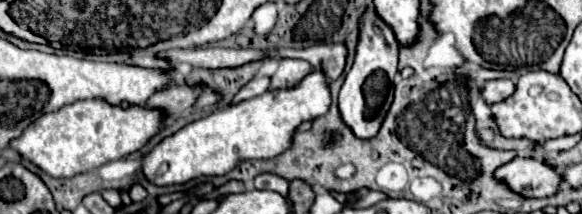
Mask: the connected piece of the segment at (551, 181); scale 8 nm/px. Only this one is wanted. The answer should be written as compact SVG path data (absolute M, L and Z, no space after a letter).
M516 157L510 163L498 167L494 171L494 177L508 185L510 191L522 195L522 197L550 197L558 191L558 185L562 179L558 179L558 171L552 167L546 167L542 161L532 157Z

